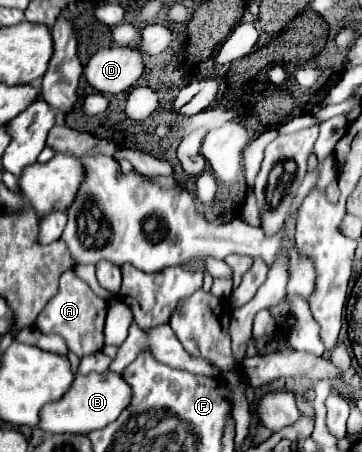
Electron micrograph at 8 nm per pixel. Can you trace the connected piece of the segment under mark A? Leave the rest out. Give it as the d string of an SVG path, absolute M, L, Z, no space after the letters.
M66 271L60 277L60 287L58 293L48 301L44 311L38 315L34 327L44 333L56 333L64 337L68 349L76 353L78 357L96 353L104 347L104 319L106 319L106 307L104 301L82 281L74 275L74 271Z

